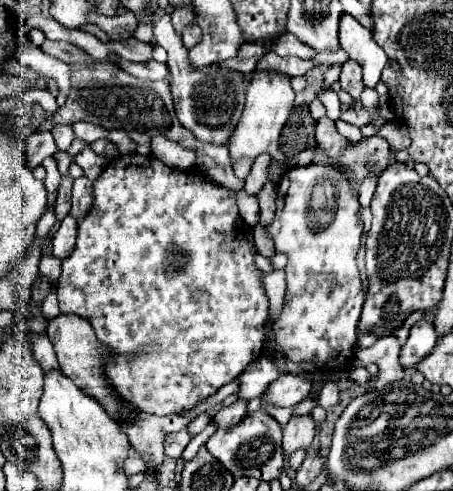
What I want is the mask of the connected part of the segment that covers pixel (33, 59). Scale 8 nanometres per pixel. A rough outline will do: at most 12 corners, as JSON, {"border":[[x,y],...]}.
{"border":[[30,41],[20,43],[16,59],[70,91],[72,67],[52,59]]}

